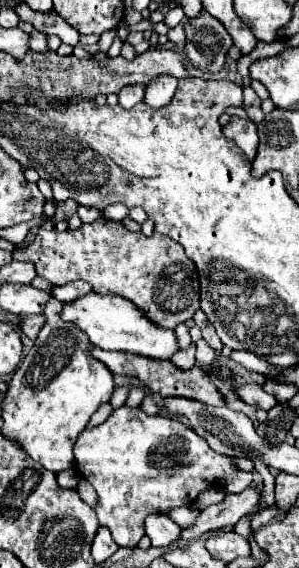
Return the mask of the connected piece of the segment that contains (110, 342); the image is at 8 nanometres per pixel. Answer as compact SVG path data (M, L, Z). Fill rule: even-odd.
M89 293L85 297L79 297L73 303L63 305L63 319L79 325L79 329L83 329L89 335L95 347L107 351L127 351L149 359L171 359L175 353L181 351L173 329L155 325L133 301L125 297Z

